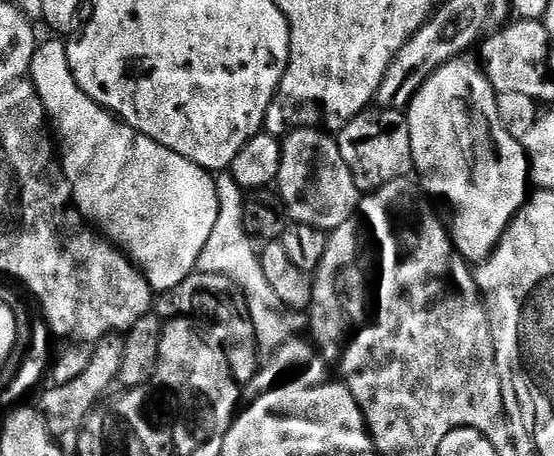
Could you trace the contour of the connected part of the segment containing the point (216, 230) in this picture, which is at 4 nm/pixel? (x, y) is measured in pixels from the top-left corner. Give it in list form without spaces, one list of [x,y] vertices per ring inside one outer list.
[[[231,174],[216,177],[219,194],[219,219],[211,229],[211,238],[207,238],[207,246],[203,246],[203,254],[199,254],[197,271],[214,272],[231,278],[239,286],[239,290],[247,298],[247,310],[251,310],[251,322],[255,326],[255,338],[262,353],[277,352],[287,342],[298,339],[309,327],[309,317],[303,312],[293,312],[277,297],[271,282],[263,274],[263,266],[258,249],[245,248],[247,237],[243,226],[243,206],[246,193],[235,182]]]

